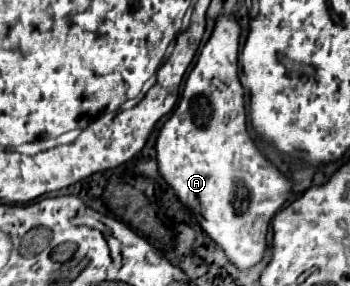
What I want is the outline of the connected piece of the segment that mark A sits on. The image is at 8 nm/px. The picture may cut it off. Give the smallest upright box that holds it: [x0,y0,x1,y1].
[156,17,292,269]

